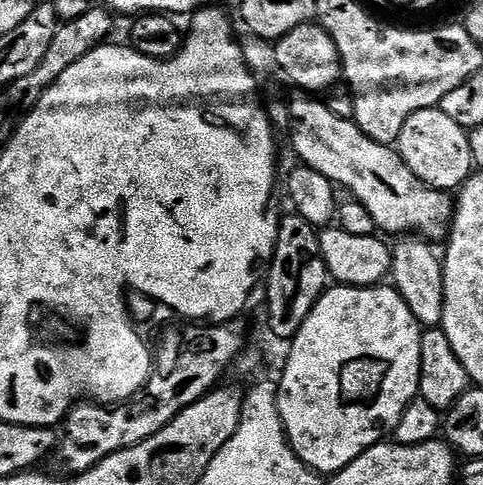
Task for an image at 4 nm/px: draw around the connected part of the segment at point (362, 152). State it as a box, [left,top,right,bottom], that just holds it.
[288,95,455,242]

